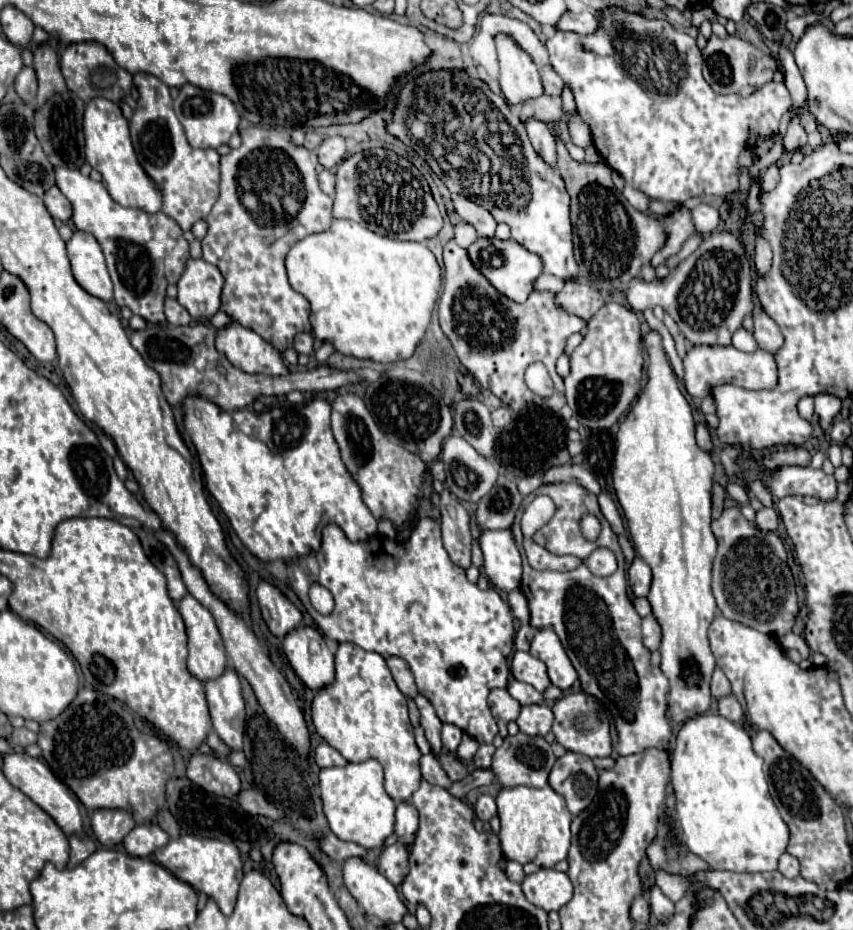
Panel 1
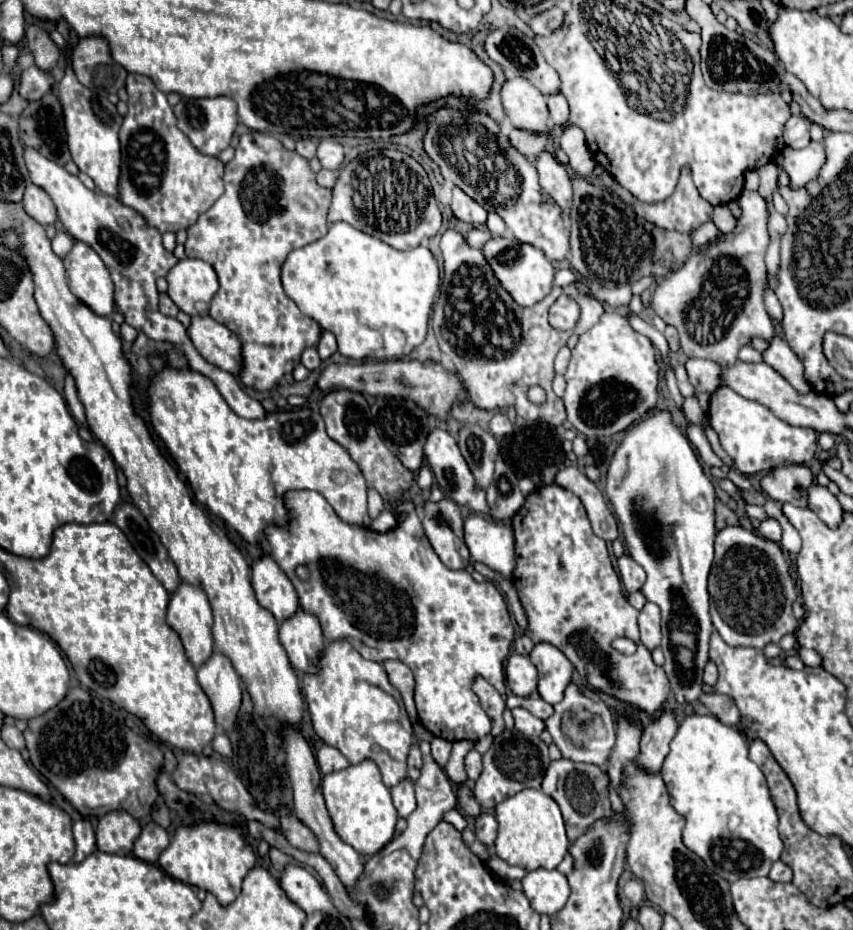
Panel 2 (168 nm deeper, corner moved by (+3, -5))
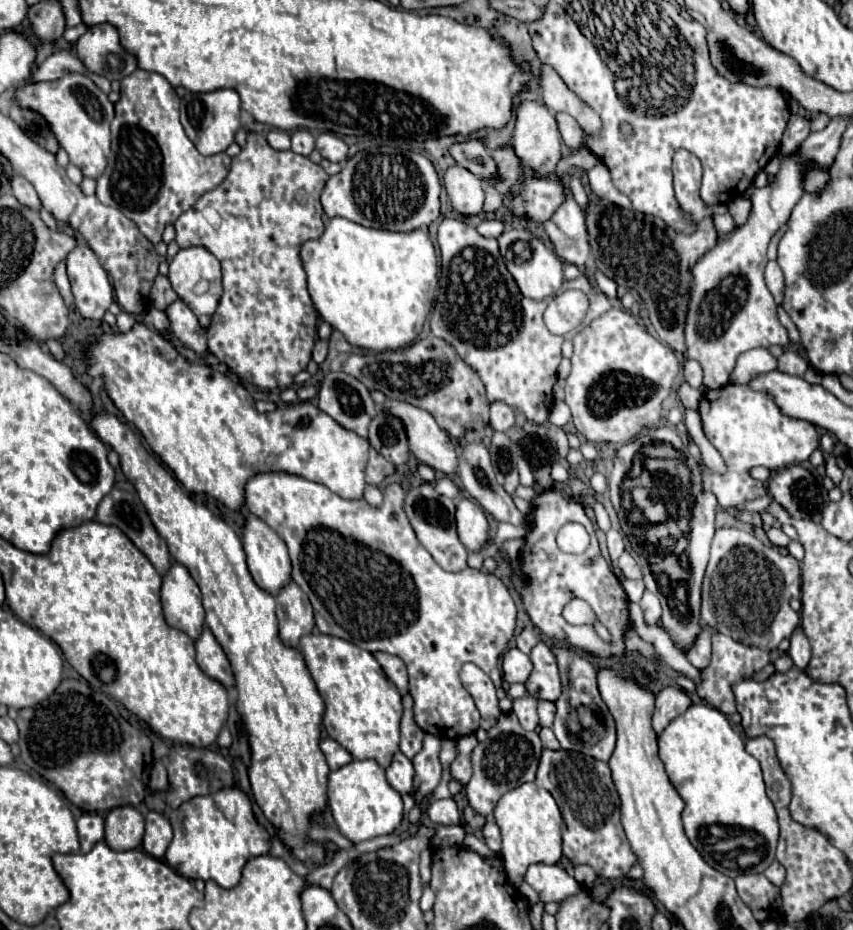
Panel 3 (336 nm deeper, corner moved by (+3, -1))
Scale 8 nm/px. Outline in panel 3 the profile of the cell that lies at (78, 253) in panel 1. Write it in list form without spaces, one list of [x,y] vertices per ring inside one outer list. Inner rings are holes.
[[[77,245],[65,259],[67,275],[75,295],[75,307],[83,317],[101,321],[113,303],[113,287],[107,271],[87,245]]]

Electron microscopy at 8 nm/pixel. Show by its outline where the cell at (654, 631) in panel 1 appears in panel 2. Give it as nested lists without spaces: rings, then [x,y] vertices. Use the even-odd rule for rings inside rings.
[[[645,603],[645,607],[639,611],[639,631],[641,631],[641,643],[649,651],[659,647],[661,615],[659,615],[659,607],[655,603]]]

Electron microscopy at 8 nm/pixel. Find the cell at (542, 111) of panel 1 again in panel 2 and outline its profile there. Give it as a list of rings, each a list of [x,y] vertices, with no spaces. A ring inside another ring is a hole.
[[[513,129],[511,135],[509,135],[509,141],[511,141],[529,161],[533,161],[535,155],[545,149],[547,139],[549,139],[549,137],[543,135],[543,133],[523,131],[523,129]]]

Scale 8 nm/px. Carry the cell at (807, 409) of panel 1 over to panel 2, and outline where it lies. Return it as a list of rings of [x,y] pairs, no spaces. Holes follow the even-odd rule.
[[[779,335],[769,339],[769,347],[763,351],[763,361],[769,363],[777,373],[781,373],[793,385],[793,389],[797,393],[807,395],[811,391],[809,383],[805,383],[805,379],[803,379],[801,361]]]

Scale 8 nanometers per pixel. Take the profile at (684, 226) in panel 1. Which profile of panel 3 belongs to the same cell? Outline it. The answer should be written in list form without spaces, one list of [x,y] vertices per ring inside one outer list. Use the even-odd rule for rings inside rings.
[[[725,213],[725,215],[715,215],[715,227],[721,235],[729,235],[737,225],[735,225],[733,217],[729,213]]]

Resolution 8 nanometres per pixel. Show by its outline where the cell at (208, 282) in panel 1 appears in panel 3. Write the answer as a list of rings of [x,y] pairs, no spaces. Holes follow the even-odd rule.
[[[187,247],[179,249],[179,253],[173,257],[169,263],[169,281],[179,295],[179,299],[195,313],[199,319],[199,325],[203,329],[209,329],[211,317],[219,305],[219,299],[223,295],[223,285],[221,285],[221,267],[219,261],[213,253],[209,253],[205,247]]]

